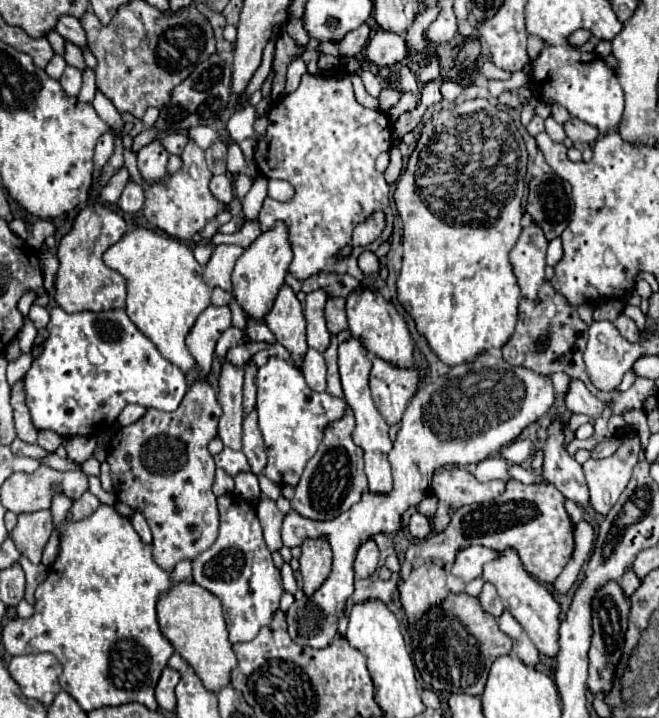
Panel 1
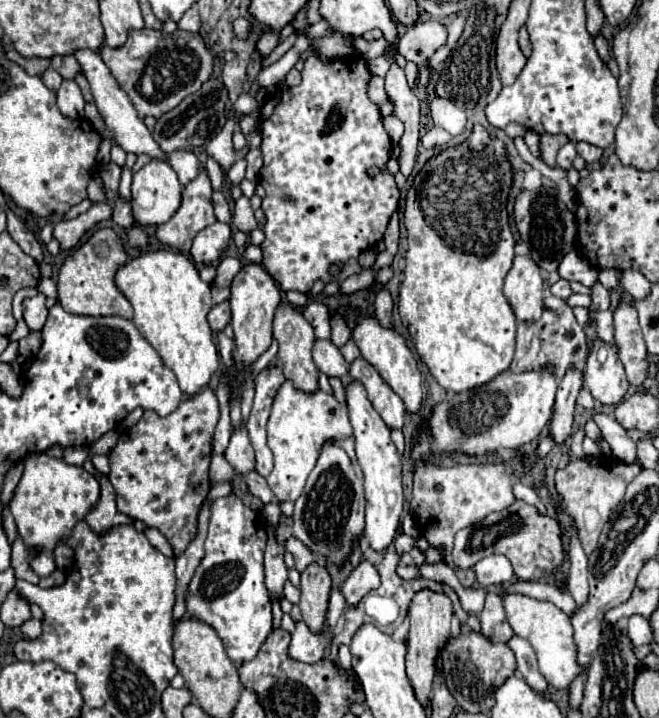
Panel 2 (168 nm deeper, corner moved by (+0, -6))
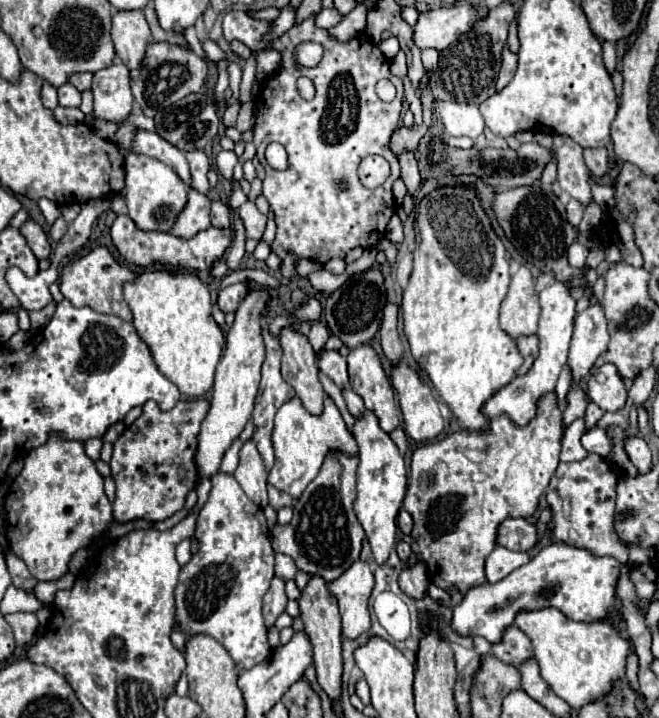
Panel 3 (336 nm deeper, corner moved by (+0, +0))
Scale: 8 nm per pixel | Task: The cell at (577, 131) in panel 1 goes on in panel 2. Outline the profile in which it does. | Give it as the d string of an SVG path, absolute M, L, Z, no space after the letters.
M576 142L576 150L586 162L598 162L602 158L602 148L588 142Z

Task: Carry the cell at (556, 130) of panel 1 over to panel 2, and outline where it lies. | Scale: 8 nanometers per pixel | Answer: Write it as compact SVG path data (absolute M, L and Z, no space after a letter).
M568 142L568 144L564 144L564 146L558 150L556 164L558 164L560 168L568 170L568 168L572 166L572 160L574 160L574 156L576 156L576 148L574 148L574 144L572 144L572 142Z

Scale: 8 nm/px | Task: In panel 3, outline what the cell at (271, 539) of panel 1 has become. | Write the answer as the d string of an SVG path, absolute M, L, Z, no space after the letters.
M274 578L270 590L264 596L264 622L266 622L266 628L274 626L276 618L284 612L286 602L288 602L288 598L284 594L284 580Z

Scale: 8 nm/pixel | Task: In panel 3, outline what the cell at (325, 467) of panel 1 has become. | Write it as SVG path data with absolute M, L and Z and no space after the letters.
M328 454L324 460L324 466L318 474L318 478L304 490L302 498L296 500L294 504L294 518L286 526L274 526L270 532L270 540L276 552L288 554L294 558L298 570L302 570L308 576L320 576L324 582L332 582L340 578L360 556L362 540L364 540L364 530L354 514L354 498L356 498L356 468L358 468L358 458L346 458L344 454Z

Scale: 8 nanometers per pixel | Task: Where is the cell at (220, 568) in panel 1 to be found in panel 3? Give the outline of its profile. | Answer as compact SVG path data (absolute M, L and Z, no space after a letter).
M218 472L212 492L198 514L194 538L198 552L180 568L176 586L176 626L188 638L208 634L218 640L238 670L248 670L268 658L270 646L262 618L262 598L274 578L274 550L264 532L266 520L232 474Z

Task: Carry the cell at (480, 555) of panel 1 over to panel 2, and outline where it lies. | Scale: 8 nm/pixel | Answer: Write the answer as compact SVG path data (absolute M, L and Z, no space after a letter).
M492 554L492 556L482 558L480 562L476 562L476 564L472 566L472 570L474 570L474 574L476 574L476 582L478 582L482 588L510 582L512 576L514 576L510 560L508 560L506 556L502 556L502 554Z

